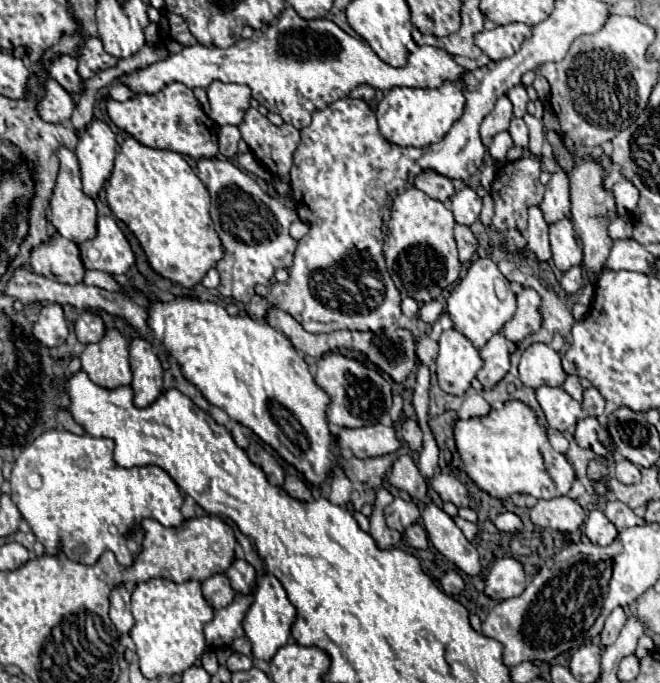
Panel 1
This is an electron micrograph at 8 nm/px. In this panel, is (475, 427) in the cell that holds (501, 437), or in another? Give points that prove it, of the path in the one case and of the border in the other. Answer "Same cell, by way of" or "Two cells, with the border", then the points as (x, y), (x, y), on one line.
Same cell, by way of (488, 437)

